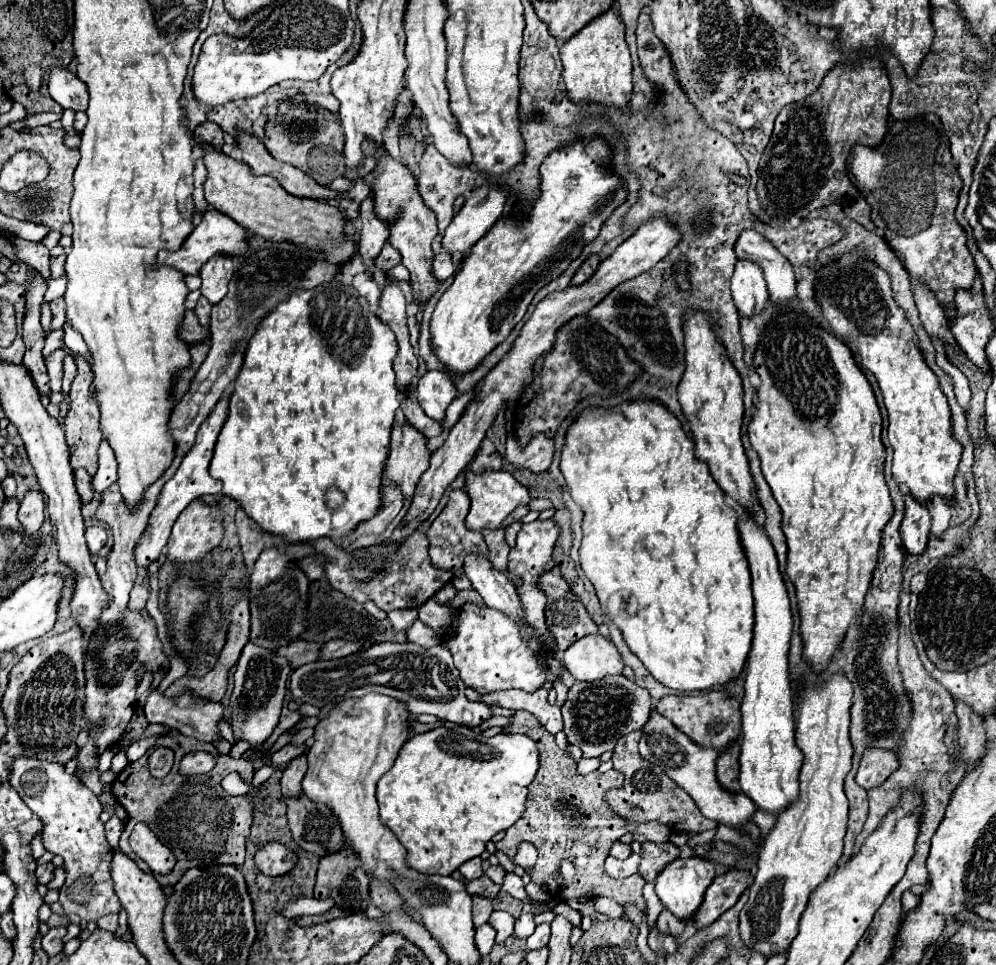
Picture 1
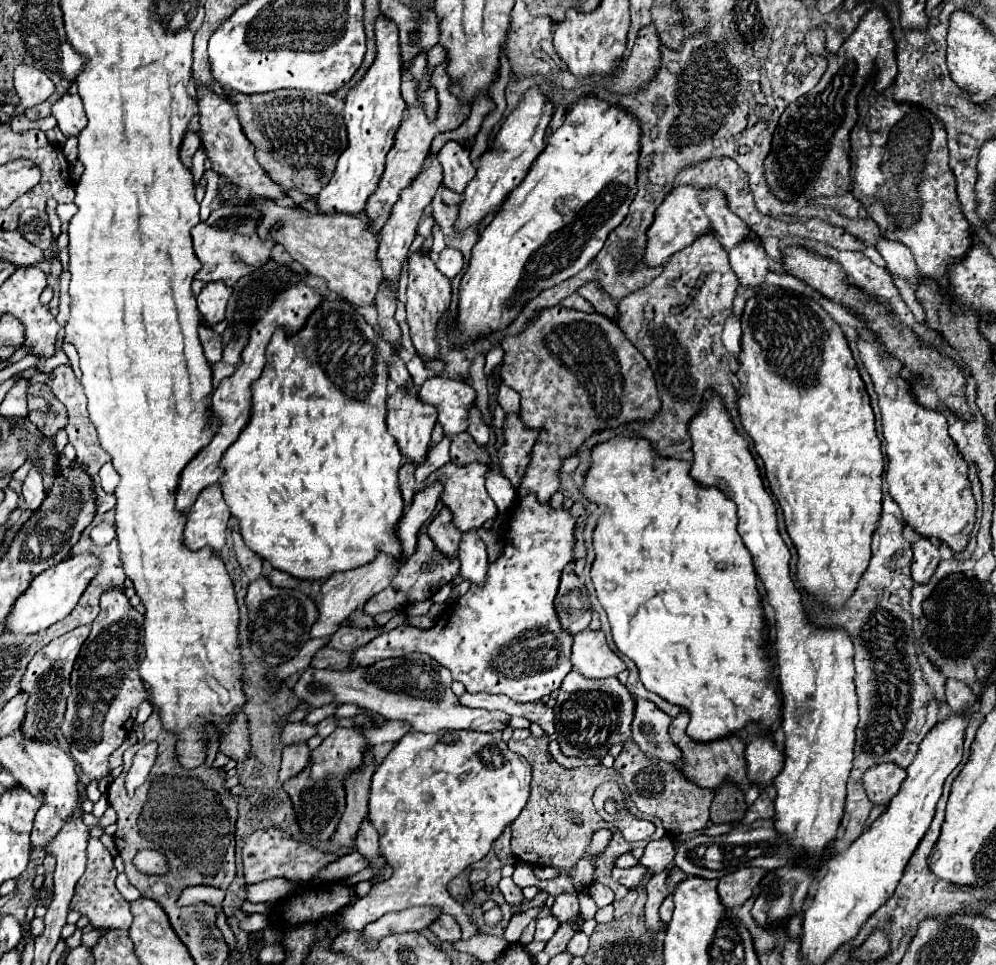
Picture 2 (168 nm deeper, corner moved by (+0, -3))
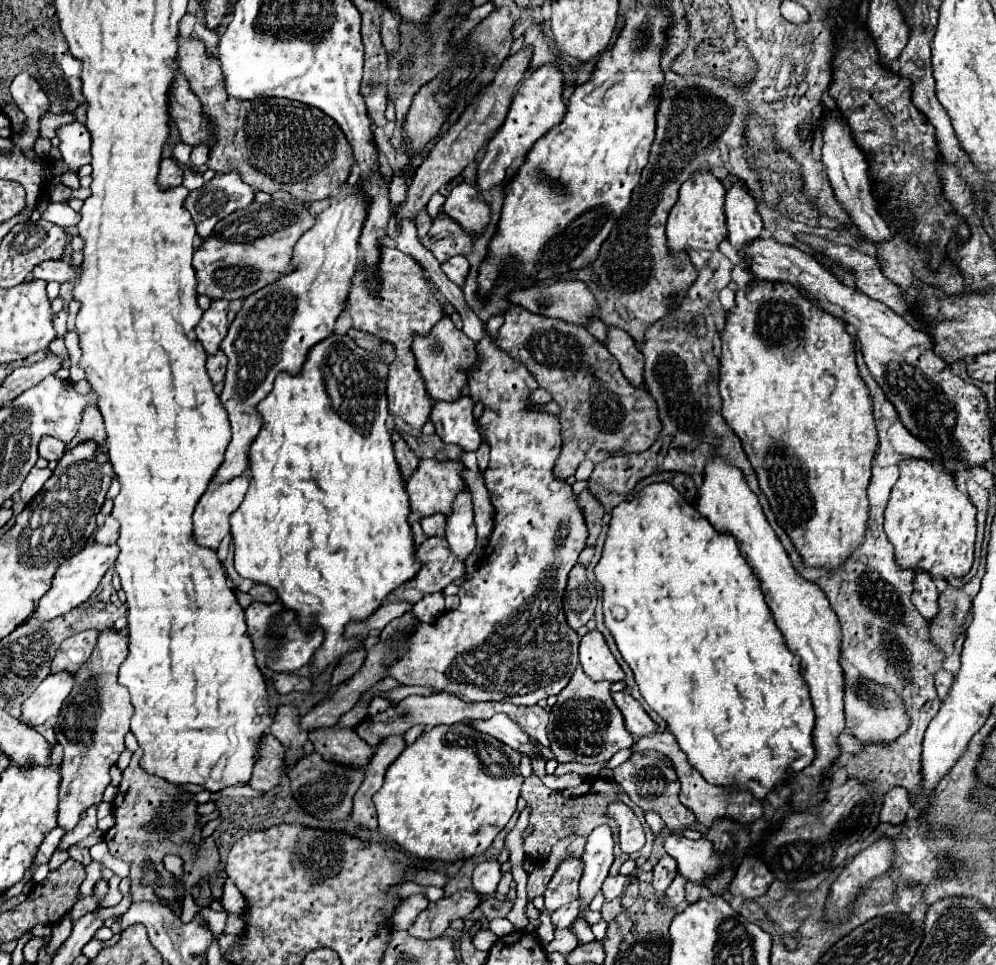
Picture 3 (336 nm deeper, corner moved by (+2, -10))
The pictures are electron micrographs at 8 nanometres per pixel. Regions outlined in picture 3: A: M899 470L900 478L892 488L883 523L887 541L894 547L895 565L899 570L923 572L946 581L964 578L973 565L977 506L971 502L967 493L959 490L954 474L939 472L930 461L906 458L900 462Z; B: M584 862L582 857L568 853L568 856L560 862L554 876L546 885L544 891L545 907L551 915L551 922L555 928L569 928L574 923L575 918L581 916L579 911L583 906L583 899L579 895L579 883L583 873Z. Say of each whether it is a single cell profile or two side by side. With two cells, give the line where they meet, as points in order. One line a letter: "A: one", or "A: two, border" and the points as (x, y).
A: one
B: two, border (578, 894), (574, 899), (555, 908), (550, 913)

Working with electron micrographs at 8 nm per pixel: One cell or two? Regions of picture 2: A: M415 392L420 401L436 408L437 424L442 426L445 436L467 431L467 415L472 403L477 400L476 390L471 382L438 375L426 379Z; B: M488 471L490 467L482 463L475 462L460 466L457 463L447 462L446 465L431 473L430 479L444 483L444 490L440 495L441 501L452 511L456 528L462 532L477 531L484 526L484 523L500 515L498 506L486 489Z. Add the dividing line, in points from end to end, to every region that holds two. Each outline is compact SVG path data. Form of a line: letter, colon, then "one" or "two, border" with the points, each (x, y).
A: one
B: one

